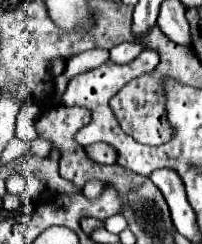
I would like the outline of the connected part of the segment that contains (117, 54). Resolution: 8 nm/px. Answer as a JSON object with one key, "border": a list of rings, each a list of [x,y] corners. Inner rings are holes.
{"border":[[[122,43],[110,49],[110,59],[116,63],[124,63],[132,57],[136,57],[136,53],[140,53],[144,47],[140,47],[138,43]]]}

